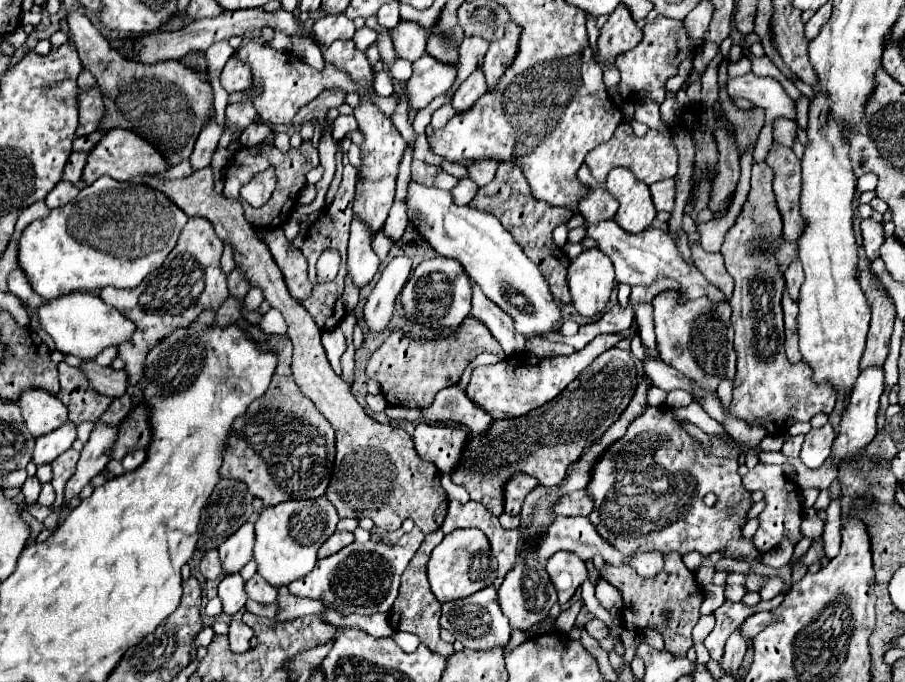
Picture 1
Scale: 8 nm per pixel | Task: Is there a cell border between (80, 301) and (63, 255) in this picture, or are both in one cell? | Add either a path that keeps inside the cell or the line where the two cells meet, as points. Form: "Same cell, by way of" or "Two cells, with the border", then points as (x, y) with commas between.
Two cells, with the border (48, 301), (55, 300), (55, 298), (60, 298), (61, 296), (73, 292), (88, 292), (97, 294)

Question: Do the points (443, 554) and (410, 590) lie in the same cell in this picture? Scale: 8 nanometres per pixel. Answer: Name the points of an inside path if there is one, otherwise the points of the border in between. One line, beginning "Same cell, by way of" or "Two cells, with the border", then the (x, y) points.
Two cells, with the border (442, 603), (432, 593), (426, 567), (431, 552), (435, 549), (435, 546), (441, 543), (444, 535)

